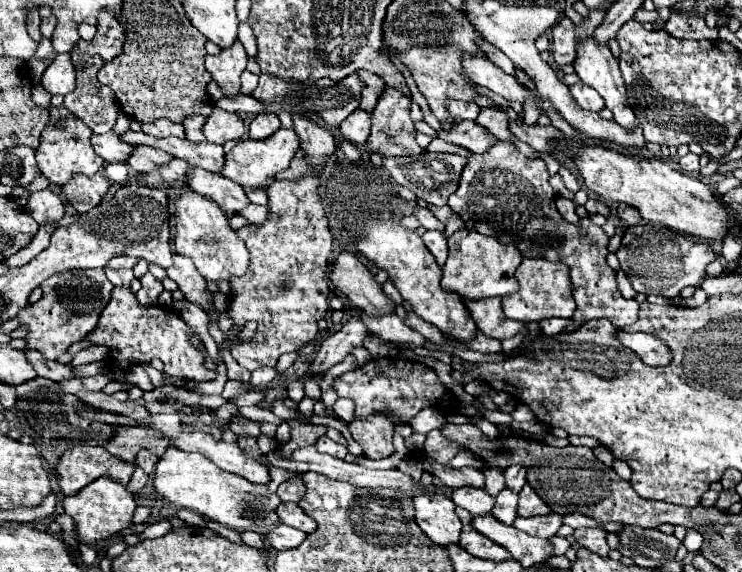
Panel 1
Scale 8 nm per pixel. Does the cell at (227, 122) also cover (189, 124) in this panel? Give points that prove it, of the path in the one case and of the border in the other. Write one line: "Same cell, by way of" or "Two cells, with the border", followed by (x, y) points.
Two cells, with the border (206, 118), (206, 123), (205, 125), (203, 125), (203, 133), (205, 134), (206, 140)

